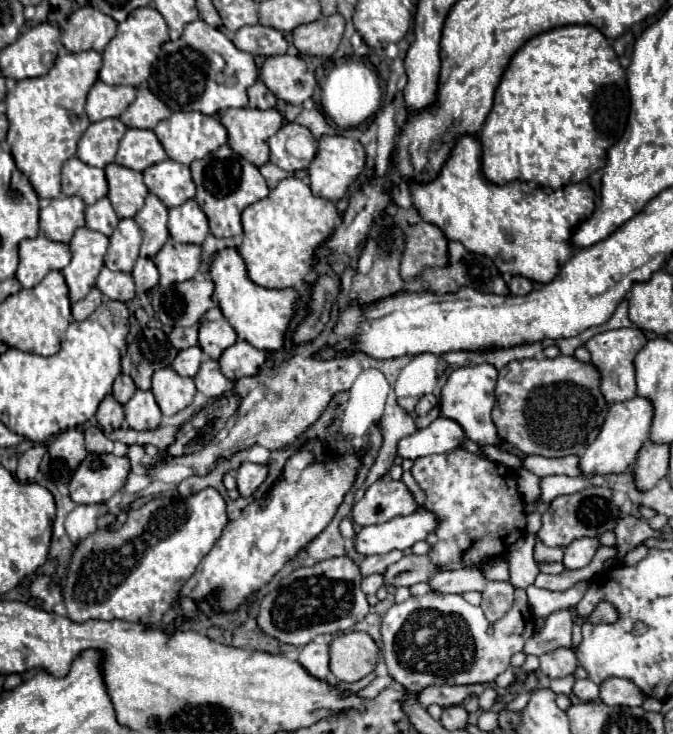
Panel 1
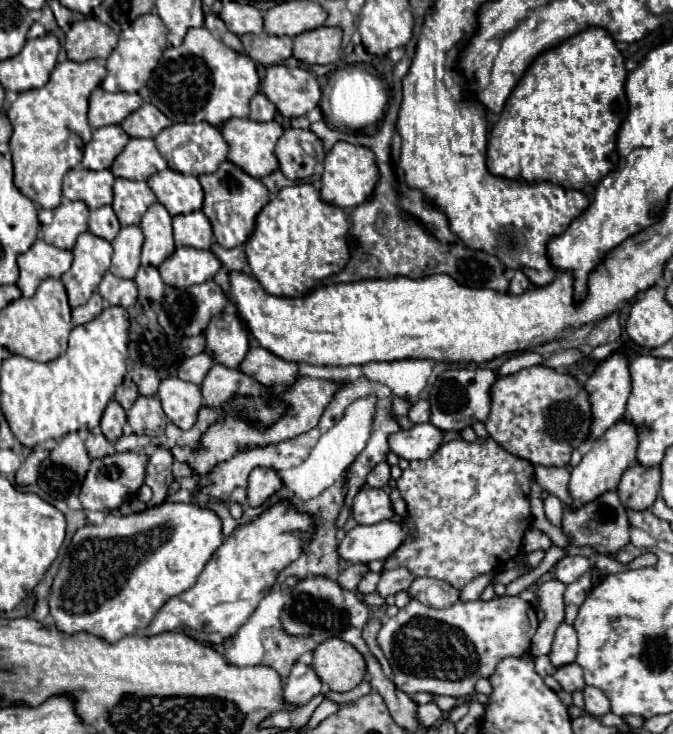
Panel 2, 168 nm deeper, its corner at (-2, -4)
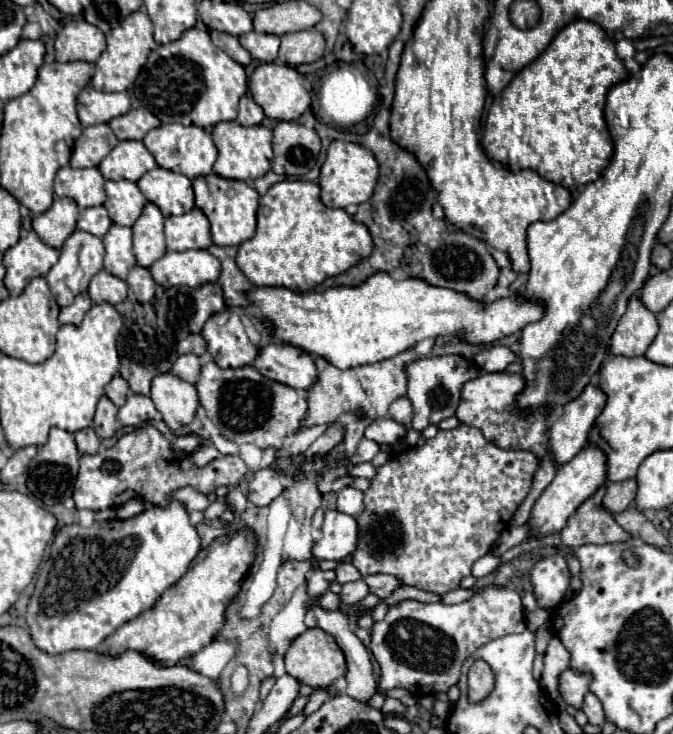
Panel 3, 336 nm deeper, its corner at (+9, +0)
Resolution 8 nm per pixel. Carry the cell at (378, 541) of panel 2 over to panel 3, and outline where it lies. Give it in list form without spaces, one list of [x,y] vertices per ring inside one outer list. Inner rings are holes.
[[[325,510],[323,540],[313,546],[313,556],[317,560],[341,560],[355,552],[359,542],[357,520],[339,510]]]

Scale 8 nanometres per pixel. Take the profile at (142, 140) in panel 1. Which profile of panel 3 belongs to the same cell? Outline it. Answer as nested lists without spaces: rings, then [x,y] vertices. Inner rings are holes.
[[[121,140],[99,164],[105,180],[137,182],[145,172],[157,166],[153,154],[139,140]]]

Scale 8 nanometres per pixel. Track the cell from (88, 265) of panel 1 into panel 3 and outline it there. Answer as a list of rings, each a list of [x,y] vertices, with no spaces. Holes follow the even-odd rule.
[[[75,230],[63,244],[61,248],[61,256],[59,256],[59,262],[49,270],[49,274],[45,276],[47,282],[49,282],[49,288],[57,300],[59,306],[69,306],[75,296],[83,290],[87,290],[89,286],[89,280],[103,268],[103,254],[105,254],[105,248],[103,248],[103,240],[89,234],[89,232],[83,232],[83,230]]]

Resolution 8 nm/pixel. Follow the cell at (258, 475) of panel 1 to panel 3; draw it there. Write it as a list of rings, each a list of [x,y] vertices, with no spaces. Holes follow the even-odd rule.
[[[263,468],[253,474],[247,484],[247,500],[255,506],[267,506],[285,488],[283,478],[273,468]]]

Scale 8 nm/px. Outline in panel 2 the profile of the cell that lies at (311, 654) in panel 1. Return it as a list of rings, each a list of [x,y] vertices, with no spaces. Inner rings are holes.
[[[298,662],[298,664],[294,664],[290,676],[286,678],[282,698],[290,706],[304,706],[314,696],[320,694],[320,688],[322,688],[322,682],[316,676],[316,672],[312,670],[312,666]]]

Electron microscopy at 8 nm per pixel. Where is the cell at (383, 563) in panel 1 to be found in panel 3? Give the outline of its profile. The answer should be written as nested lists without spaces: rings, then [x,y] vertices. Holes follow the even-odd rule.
[[[315,570],[311,580],[309,580],[309,586],[307,586],[307,594],[313,598],[313,596],[319,596],[323,592],[329,590],[329,586],[335,582],[335,572],[333,570]]]

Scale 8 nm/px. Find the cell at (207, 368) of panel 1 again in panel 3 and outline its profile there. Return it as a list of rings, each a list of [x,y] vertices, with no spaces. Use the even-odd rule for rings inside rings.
[[[207,362],[201,368],[201,376],[195,386],[201,406],[225,438],[249,442],[259,448],[281,448],[283,438],[299,430],[301,418],[307,410],[303,390],[281,386],[279,382],[261,376],[253,366],[223,370],[215,362]]]

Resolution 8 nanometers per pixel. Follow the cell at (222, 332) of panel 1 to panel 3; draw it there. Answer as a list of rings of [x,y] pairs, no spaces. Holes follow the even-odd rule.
[[[227,308],[205,322],[201,336],[207,342],[207,352],[219,368],[245,366],[257,356],[259,346],[249,340],[245,320],[251,320],[245,308]]]

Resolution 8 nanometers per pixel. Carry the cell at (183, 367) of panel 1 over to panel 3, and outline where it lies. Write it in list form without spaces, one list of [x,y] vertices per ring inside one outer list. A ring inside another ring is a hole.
[[[183,354],[183,356],[179,356],[177,362],[171,368],[173,376],[177,376],[177,378],[181,378],[185,382],[191,382],[191,384],[197,382],[199,372],[201,372],[201,362],[199,362],[197,354]]]

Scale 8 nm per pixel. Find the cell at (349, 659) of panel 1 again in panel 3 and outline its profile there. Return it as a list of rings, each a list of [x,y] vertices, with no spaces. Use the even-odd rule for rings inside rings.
[[[309,628],[307,632],[303,632],[299,638],[291,642],[289,650],[285,652],[285,668],[287,668],[287,674],[291,674],[293,678],[297,678],[299,682],[311,688],[327,688],[337,678],[345,676],[347,662],[331,634],[323,632],[321,628]]]

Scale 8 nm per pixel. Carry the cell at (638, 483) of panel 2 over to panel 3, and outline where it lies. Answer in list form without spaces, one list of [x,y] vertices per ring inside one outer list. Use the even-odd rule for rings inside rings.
[[[629,478],[625,482],[607,482],[607,494],[603,498],[603,506],[611,512],[623,512],[635,502],[637,496],[637,480]]]

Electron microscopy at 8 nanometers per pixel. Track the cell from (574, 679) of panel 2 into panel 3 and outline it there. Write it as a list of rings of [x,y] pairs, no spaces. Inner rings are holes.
[[[567,668],[559,676],[559,694],[567,704],[581,708],[583,696],[587,692],[589,692],[589,678],[585,678],[585,674],[575,674],[571,668]]]

